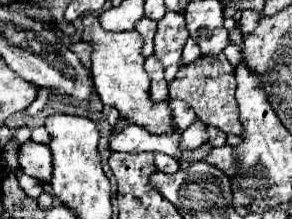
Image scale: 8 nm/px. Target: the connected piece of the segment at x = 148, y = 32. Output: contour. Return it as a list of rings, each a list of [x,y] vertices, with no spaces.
[[[143,16],[138,23],[136,23],[136,31],[142,33],[144,37],[144,45],[142,49],[142,54],[145,58],[148,58],[153,54],[154,51],[154,36],[157,29],[157,22]]]

